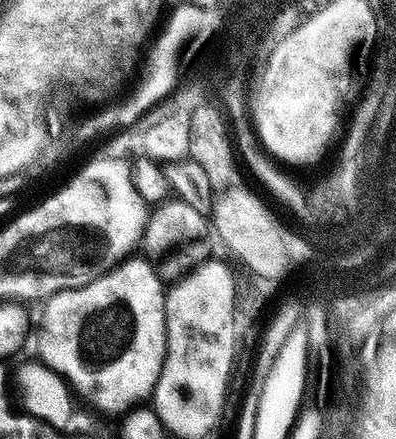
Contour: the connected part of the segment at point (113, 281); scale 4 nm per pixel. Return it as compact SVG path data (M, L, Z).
M127 258L115 268L79 288L57 292L45 301L42 312L42 337L38 340L40 360L58 372L79 397L84 397L101 413L127 410L153 397L154 387L166 357L166 294L164 283L151 261Z

